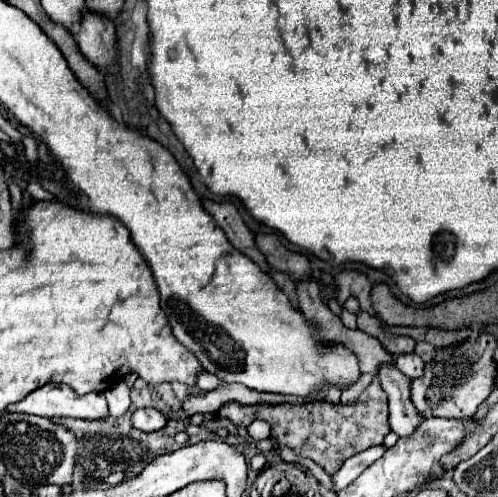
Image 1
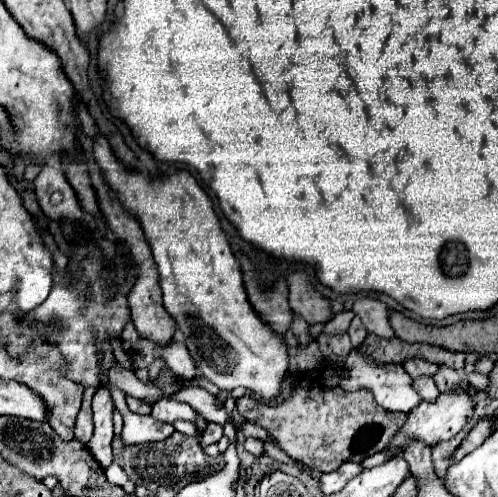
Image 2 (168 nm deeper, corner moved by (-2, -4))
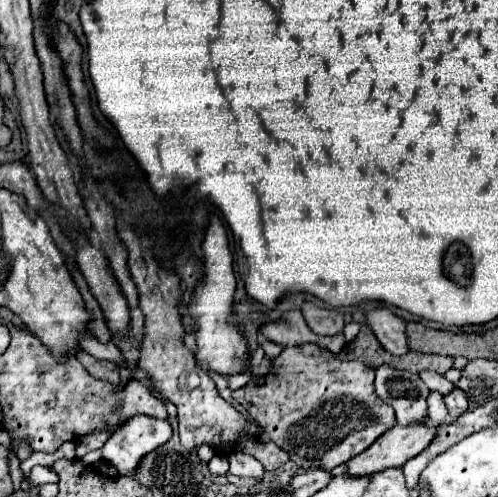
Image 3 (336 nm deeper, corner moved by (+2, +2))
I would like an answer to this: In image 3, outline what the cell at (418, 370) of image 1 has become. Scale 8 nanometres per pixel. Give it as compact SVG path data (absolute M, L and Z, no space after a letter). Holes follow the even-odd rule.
M432 392L428 396L428 412L430 412L430 424L432 426L442 426L446 422L448 410L446 410L446 404L438 392Z

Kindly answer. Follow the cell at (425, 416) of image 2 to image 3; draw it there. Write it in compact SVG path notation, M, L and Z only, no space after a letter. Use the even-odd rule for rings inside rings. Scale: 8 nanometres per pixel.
M394 426L382 434L368 450L348 460L346 474L372 476L380 470L400 468L432 442L434 432L434 426Z

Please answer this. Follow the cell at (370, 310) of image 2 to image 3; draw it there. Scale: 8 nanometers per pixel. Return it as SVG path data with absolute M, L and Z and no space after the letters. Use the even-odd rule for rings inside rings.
M378 308L370 310L366 314L366 320L386 352L390 352L392 356L404 356L408 352L406 322L402 318L394 316L386 308Z

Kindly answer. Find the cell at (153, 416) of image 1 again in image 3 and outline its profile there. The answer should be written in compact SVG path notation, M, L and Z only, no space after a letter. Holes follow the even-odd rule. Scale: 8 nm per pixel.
M134 416L130 422L122 424L100 450L104 460L112 462L120 476L134 478L140 458L168 442L170 436L172 426L168 420Z

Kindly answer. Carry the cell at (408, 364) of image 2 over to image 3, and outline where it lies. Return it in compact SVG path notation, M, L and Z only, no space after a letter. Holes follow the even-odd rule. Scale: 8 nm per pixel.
M420 372L420 378L426 382L426 386L428 386L430 390L436 390L436 392L442 394L442 396L446 396L448 392L454 390L454 384L448 382L444 376L436 374L436 372Z

